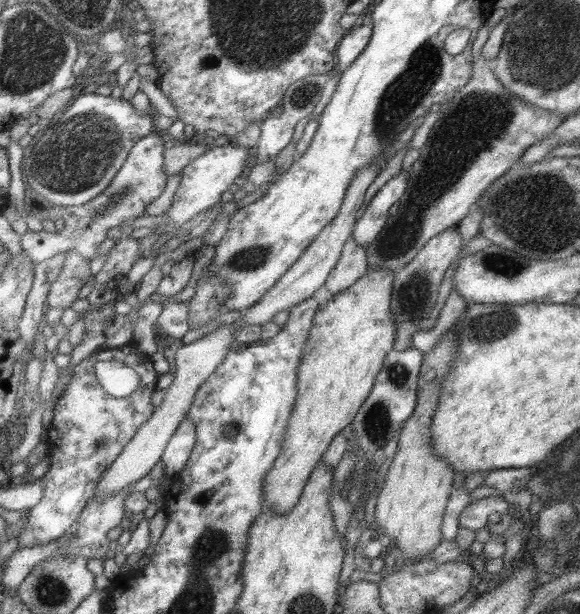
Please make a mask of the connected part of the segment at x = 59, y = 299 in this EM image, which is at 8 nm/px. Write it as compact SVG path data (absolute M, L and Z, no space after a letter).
M74 249L66 251L61 270L48 289L46 309L64 310L70 307L78 298L78 290L88 281L89 276L89 260L80 256Z

